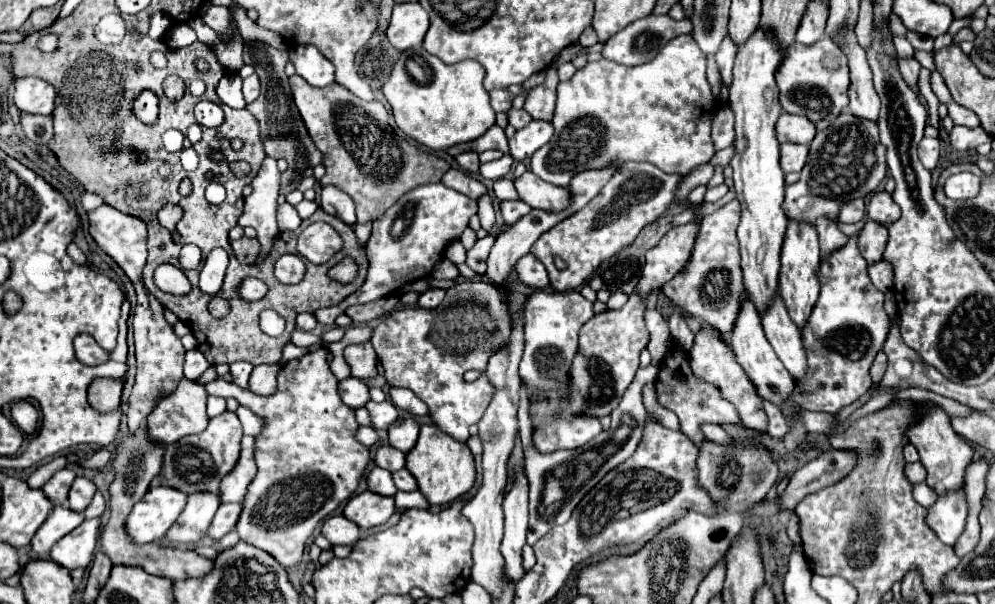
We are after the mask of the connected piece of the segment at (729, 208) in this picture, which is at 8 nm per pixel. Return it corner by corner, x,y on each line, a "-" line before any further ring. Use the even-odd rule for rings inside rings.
734,199
730,203
726,203
724,207
720,207
718,211
714,211
712,215
706,215
696,239
696,247
694,247
694,255
690,265
686,267
686,271
680,271
672,281
668,281
662,291
676,303
682,305
686,309
688,315
702,319
708,325
714,325
718,331
722,333
730,333
730,329
734,327
740,303
742,303
742,269
740,269
740,249
738,249
738,239
736,239
736,227
740,221
740,203

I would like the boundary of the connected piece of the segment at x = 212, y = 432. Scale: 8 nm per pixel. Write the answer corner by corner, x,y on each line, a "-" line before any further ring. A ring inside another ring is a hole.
224,411
218,417
212,417
210,425
198,433
182,437
178,443
168,445
162,461
162,471
158,477
154,477
152,485
168,485
174,489
180,489
184,493
194,491
212,491
218,495
220,479
232,471
232,467
238,461
240,455
240,439
242,439
242,425
236,417
236,413

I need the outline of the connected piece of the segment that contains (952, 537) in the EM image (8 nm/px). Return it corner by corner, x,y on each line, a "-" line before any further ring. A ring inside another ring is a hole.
964,489
946,491
938,495
936,503
928,507
926,525
942,539
946,545
954,545
964,531
968,517
968,501

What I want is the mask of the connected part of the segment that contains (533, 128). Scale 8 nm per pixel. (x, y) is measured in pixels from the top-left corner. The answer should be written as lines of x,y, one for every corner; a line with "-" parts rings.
532,121
524,129
518,129
514,137
508,141
510,143
510,155
516,161
524,161
526,157
532,157
536,149
546,145
552,137
554,129
548,121

